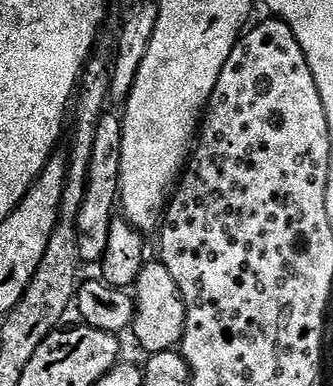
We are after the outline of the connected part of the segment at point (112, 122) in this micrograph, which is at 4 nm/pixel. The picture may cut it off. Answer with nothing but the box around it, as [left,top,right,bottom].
[75,113,123,263]

